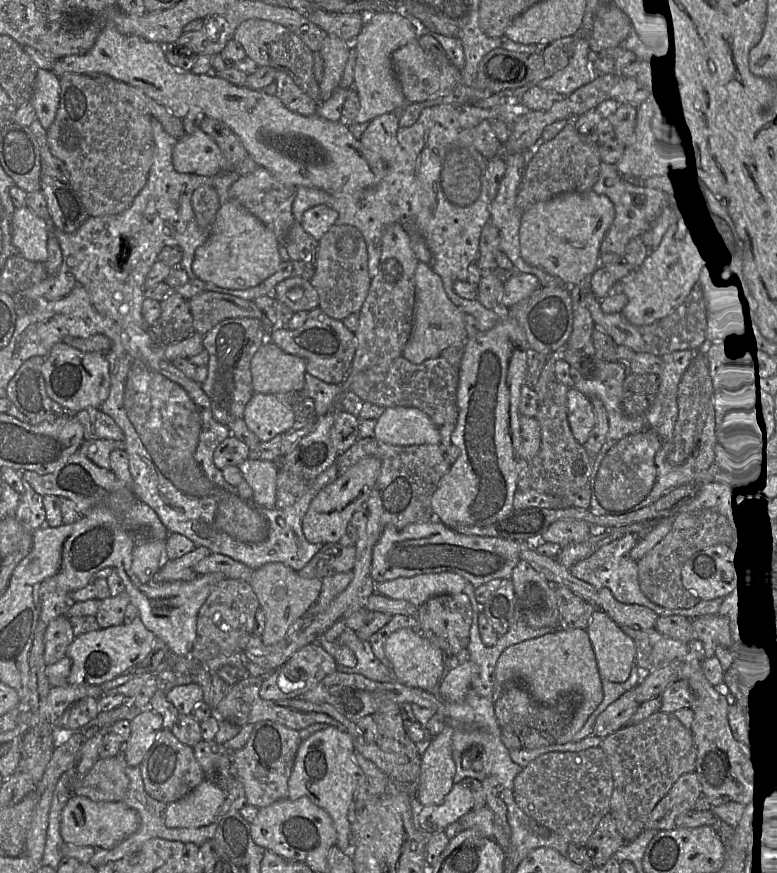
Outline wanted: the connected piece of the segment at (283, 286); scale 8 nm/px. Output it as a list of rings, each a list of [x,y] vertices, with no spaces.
[[[291,276],[277,284],[274,299],[284,303],[293,312],[319,308],[319,295],[309,280]]]

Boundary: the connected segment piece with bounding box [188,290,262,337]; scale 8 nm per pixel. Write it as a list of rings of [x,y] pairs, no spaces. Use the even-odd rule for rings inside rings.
[[[203,291],[188,300],[190,311],[193,317],[195,332],[204,335],[218,323],[230,318],[256,318],[262,322],[262,313],[253,301],[244,300],[232,295],[221,294],[212,291]]]

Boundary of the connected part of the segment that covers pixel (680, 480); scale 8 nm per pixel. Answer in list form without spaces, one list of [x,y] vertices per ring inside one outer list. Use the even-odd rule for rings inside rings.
[[[684,350],[662,357],[656,397],[647,412],[635,418],[628,417],[622,409],[624,382],[613,381],[614,378],[606,381],[587,380],[576,370],[571,370],[575,382],[574,388],[589,399],[600,399],[607,410],[609,419],[606,442],[594,459],[589,479],[591,490],[589,511],[593,515],[626,516],[653,504],[663,495],[682,485],[723,483],[723,472],[713,464],[706,470],[695,471],[684,464],[673,466],[667,461],[667,453],[673,444],[674,426],[678,418],[678,386],[697,353]]]

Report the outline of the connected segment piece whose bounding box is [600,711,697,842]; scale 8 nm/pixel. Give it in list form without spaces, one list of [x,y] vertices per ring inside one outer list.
[[[659,711],[603,738],[600,748],[606,754],[614,779],[609,813],[620,835],[631,842],[644,831],[649,815],[679,777],[695,771],[697,750],[693,735],[674,713]]]

